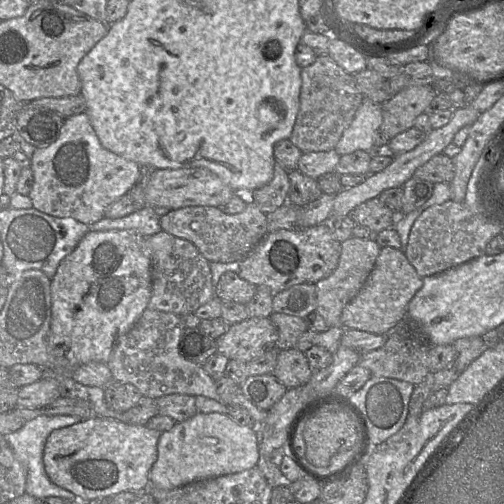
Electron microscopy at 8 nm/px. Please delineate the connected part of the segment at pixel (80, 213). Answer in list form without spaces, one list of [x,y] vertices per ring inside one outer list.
[[[82,112],[64,120],[60,135],[47,147],[37,148],[31,158],[34,182],[28,196],[33,207],[55,217],[72,217],[90,226],[105,217],[108,206],[126,195],[137,181],[141,166],[104,148],[100,143],[89,116]]]

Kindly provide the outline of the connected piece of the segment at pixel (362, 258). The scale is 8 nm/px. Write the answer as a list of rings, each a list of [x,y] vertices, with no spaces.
[[[351,237],[341,243],[341,254],[337,268],[327,278],[320,280],[316,285],[318,312],[326,321],[329,327],[342,327],[341,314],[343,308],[362,289],[370,275],[381,247],[374,238],[361,239]]]

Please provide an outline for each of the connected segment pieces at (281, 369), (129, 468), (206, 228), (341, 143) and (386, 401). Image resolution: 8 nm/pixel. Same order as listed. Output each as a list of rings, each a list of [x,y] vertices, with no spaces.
[[[296,348],[278,352],[273,375],[288,389],[306,384],[312,374],[305,353]]]
[[[113,418],[85,419],[50,433],[43,454],[45,471],[54,484],[72,492],[83,503],[124,491],[145,492],[150,487],[149,473],[158,457],[161,433]]]
[[[247,199],[244,211],[226,214],[220,207],[187,206],[160,216],[161,229],[169,234],[193,243],[209,262],[241,262],[268,233],[267,215],[257,204]]]
[[[364,97],[352,122],[343,131],[334,150],[340,156],[356,150],[368,151],[374,145],[374,139],[382,122],[381,104]]]
[[[372,376],[360,390],[349,398],[366,421],[370,446],[376,446],[386,441],[404,425],[409,414],[409,402],[414,387],[408,382]]]

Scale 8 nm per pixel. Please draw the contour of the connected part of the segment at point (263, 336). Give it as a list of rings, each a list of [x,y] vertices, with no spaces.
[[[269,317],[248,319],[233,324],[217,342],[218,353],[229,360],[245,363],[276,347],[278,329]]]

